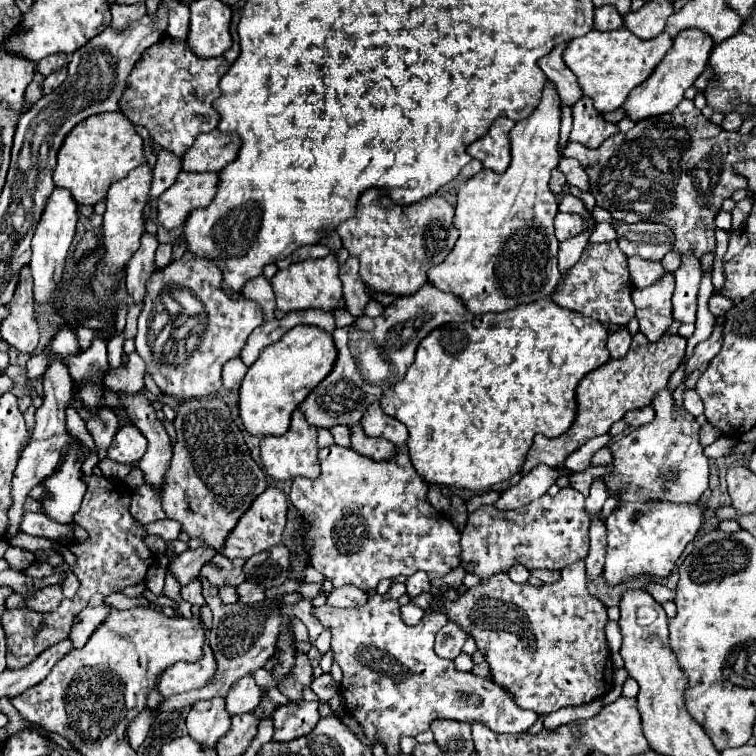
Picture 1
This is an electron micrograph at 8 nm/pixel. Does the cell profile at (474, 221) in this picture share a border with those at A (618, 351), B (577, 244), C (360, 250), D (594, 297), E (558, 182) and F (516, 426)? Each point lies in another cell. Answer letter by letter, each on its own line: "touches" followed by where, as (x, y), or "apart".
A: apart
B: touches (556, 260)
C: touches (451, 250)
D: touches (556, 287)
E: touches (549, 186)
F: touches (513, 307)

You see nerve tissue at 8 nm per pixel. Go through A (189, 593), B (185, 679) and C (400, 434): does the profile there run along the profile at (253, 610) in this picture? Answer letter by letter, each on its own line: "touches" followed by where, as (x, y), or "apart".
A: touches (201, 590)
B: touches (206, 681)
C: apart

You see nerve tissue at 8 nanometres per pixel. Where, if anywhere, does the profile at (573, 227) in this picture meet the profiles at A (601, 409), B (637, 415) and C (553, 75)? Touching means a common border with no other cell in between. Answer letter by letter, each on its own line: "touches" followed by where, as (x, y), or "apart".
A: apart
B: apart
C: apart

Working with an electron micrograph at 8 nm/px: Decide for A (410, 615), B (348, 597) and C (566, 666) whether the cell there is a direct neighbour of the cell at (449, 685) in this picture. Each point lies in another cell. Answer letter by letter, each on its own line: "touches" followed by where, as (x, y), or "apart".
A: touches (406, 623)
B: touches (347, 607)
C: touches (512, 696)

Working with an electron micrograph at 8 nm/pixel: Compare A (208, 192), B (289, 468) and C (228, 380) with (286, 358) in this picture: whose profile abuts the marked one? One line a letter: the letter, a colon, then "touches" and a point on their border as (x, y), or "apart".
A: apart
B: touches (287, 428)
C: touches (243, 377)

